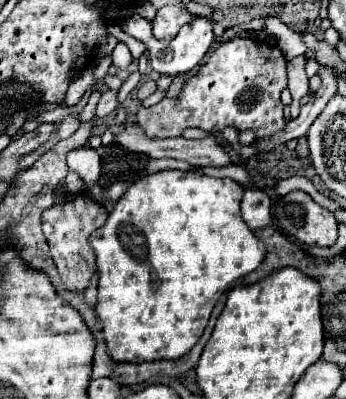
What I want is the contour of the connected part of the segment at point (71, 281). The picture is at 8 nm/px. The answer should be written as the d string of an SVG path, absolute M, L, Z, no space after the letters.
M85 192L79 194L75 200L69 200L65 204L55 204L41 214L43 234L49 242L49 252L51 252L55 266L57 266L57 272L61 276L65 290L69 290L73 294L85 294L85 290L87 290L87 286L95 274L93 250L91 250L87 238L93 230L97 230L99 226L105 224L107 216L109 214L107 214L105 206L99 206L99 202L95 202Z

